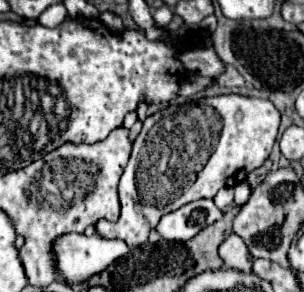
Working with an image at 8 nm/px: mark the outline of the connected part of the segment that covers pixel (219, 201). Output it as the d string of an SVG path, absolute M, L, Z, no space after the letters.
M222 188L216 196L214 196L214 202L216 202L216 206L218 208L226 208L226 206L230 206L232 202L234 202L234 196L232 196L232 188Z

